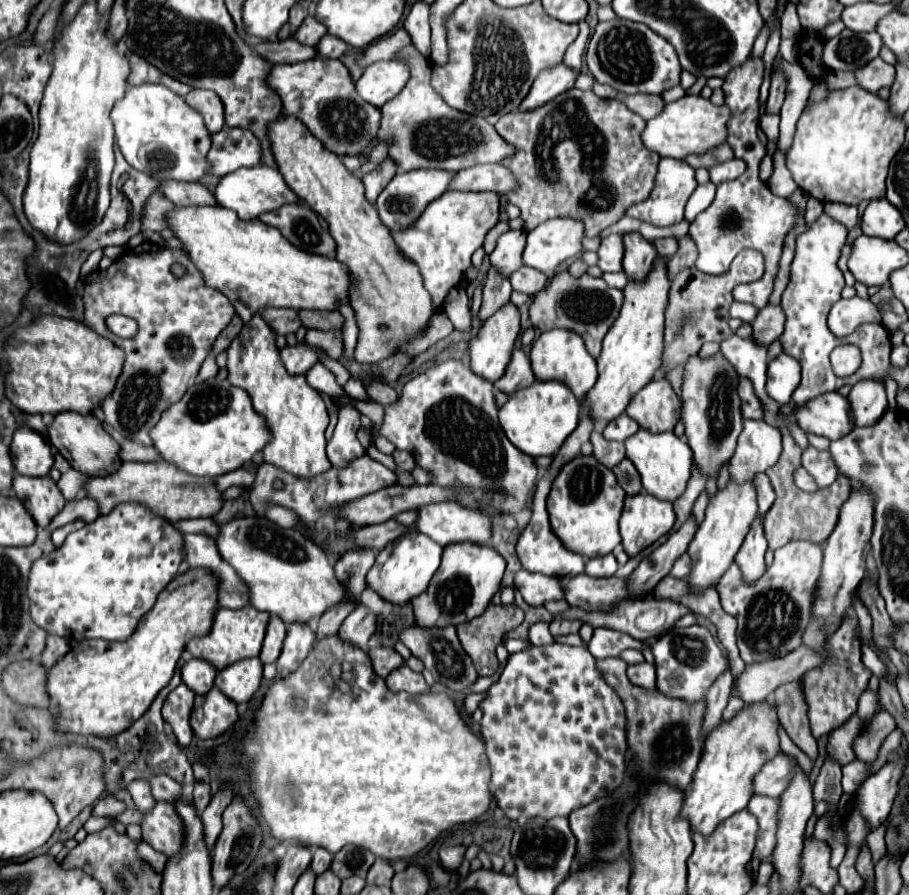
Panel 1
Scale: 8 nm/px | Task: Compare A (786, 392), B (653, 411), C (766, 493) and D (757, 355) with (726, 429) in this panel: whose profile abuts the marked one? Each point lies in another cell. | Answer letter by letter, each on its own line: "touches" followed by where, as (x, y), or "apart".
A: apart
B: touches (681, 407)
C: apart
D: touches (729, 363)

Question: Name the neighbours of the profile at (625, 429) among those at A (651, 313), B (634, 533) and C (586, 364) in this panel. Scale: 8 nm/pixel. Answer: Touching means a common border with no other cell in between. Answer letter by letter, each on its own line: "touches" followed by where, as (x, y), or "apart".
A: touches (617, 417)
B: apart
C: apart

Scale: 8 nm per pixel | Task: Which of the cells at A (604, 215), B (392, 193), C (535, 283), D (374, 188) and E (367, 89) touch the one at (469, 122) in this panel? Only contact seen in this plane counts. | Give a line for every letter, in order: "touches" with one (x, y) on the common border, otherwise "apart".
A: touches (507, 142)
B: touches (427, 168)
C: apart
D: touches (395, 163)
E: touches (407, 79)

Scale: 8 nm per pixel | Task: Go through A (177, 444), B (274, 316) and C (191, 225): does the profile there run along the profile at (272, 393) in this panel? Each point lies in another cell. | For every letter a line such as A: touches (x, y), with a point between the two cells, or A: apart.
A: touches (254, 411)
B: touches (267, 323)
C: touches (252, 316)

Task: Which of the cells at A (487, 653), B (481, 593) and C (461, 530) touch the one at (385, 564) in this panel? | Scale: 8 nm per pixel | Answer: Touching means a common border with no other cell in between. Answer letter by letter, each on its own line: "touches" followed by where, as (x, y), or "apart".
A: apart
B: touches (431, 577)
C: touches (431, 538)

